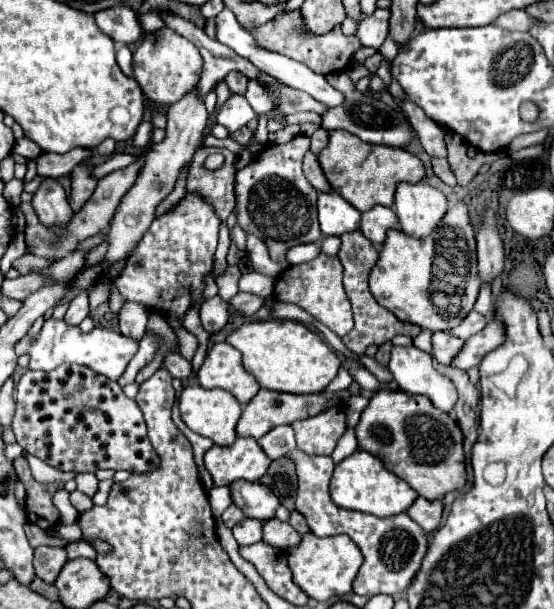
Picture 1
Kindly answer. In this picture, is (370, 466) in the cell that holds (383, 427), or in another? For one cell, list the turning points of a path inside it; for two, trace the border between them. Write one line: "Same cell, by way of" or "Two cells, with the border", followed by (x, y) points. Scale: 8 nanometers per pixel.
Two cells, with the border (359, 450), (367, 451), (378, 457), (388, 471), (403, 479), (419, 496)

